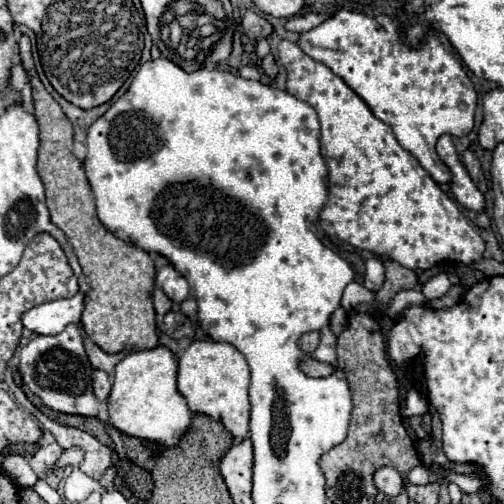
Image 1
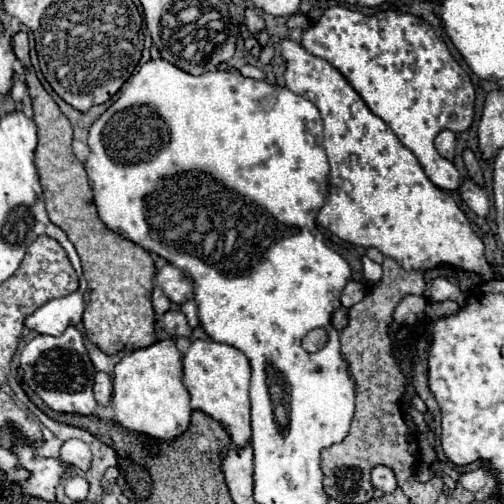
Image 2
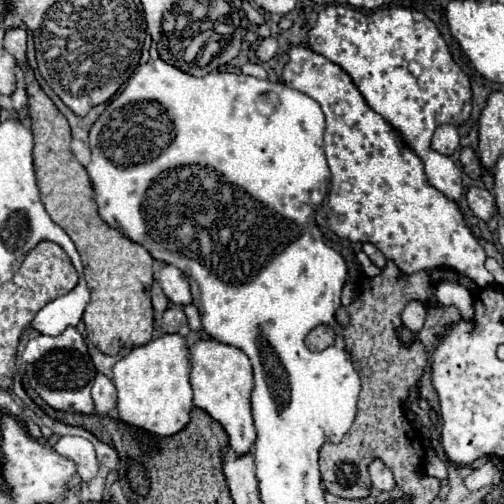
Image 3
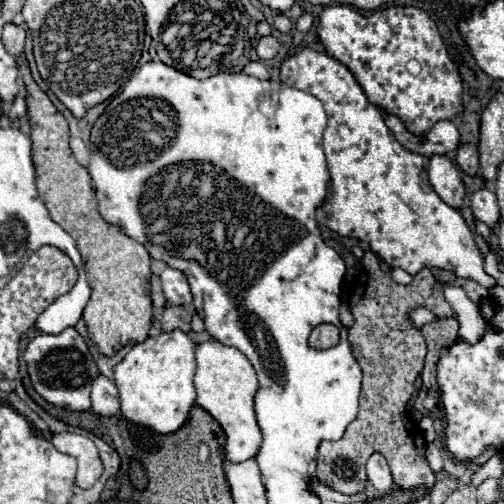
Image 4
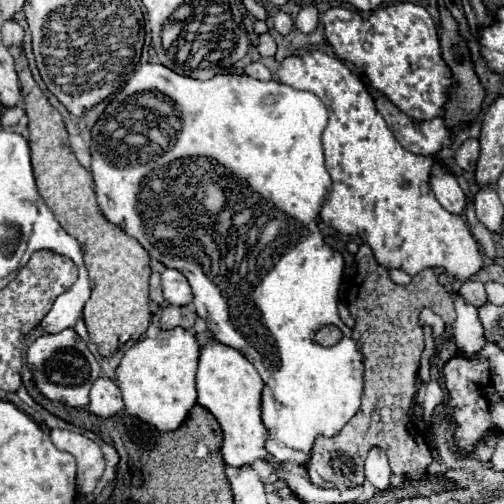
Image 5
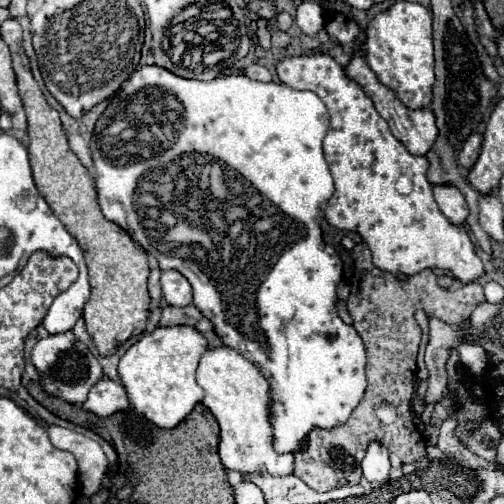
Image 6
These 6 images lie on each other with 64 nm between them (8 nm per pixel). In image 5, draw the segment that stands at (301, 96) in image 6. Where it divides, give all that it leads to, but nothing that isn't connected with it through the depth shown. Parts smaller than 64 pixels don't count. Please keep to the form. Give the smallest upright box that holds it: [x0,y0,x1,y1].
[90,64,364,466]

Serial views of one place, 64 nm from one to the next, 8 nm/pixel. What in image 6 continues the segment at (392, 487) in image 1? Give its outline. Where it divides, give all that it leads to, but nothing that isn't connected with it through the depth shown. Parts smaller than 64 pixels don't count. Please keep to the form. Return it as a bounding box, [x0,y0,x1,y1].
[362,442,390,486]

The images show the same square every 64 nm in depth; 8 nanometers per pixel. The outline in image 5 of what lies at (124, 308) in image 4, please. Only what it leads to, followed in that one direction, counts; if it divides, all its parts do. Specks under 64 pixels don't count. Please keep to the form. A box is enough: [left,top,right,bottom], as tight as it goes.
[2,20,150,356]

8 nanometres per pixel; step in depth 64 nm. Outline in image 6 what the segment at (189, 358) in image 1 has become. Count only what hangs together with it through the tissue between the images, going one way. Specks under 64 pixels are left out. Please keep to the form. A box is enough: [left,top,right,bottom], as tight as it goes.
[196,346,294,476]

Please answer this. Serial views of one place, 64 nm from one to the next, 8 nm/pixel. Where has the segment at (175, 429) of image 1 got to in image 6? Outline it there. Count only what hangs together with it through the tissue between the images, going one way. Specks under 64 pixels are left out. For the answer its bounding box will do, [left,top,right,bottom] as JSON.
[118,326,208,428]

